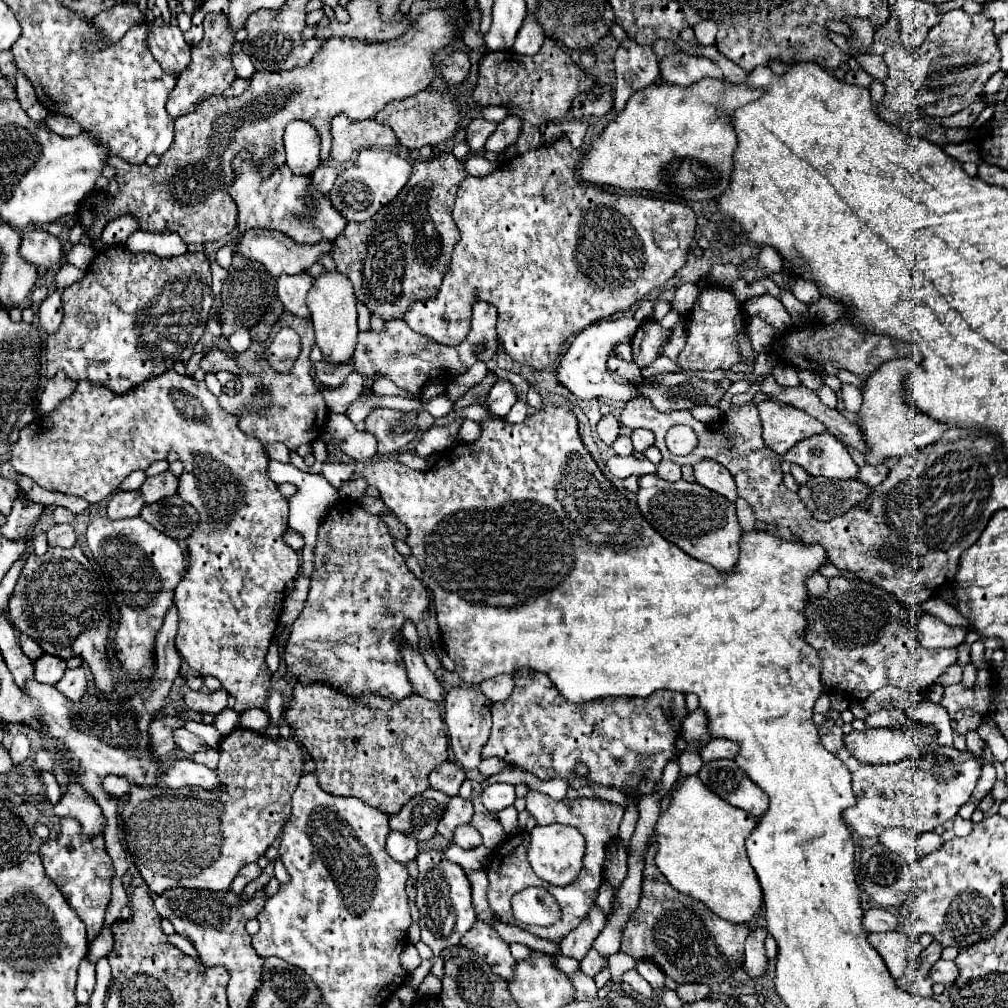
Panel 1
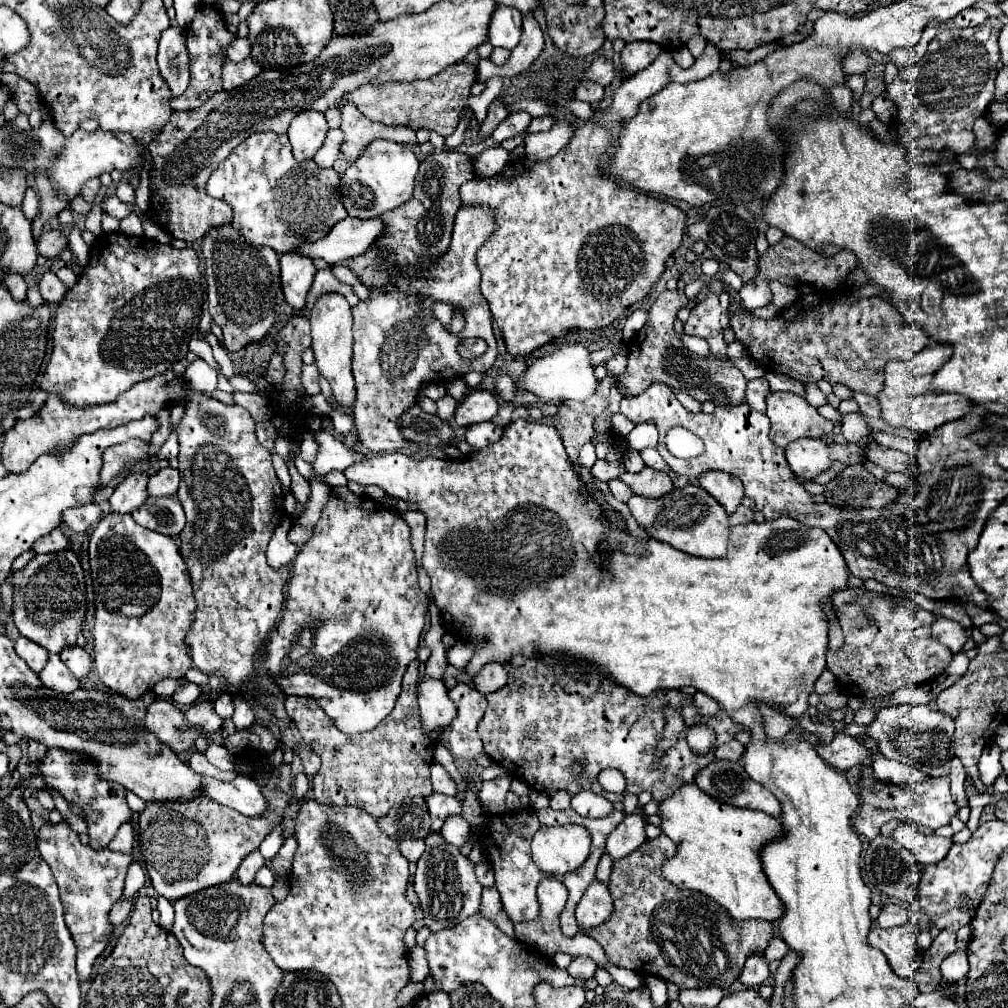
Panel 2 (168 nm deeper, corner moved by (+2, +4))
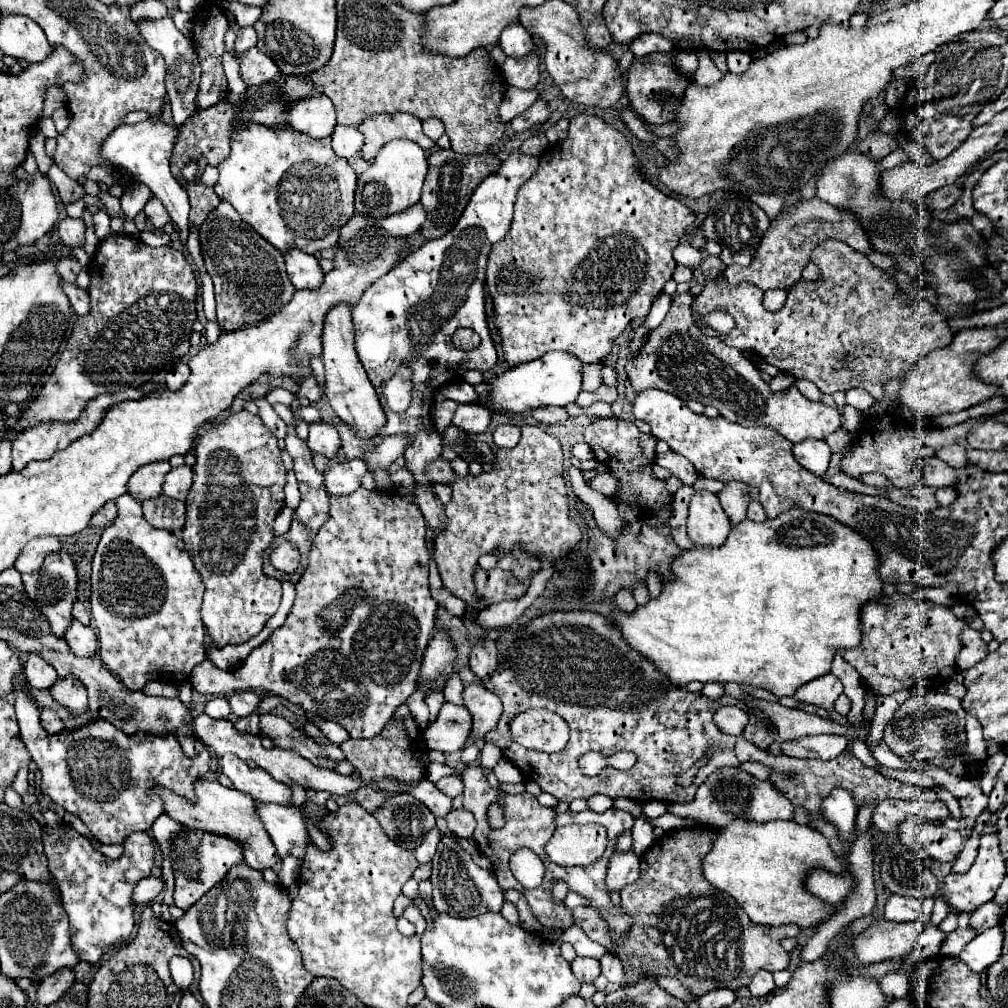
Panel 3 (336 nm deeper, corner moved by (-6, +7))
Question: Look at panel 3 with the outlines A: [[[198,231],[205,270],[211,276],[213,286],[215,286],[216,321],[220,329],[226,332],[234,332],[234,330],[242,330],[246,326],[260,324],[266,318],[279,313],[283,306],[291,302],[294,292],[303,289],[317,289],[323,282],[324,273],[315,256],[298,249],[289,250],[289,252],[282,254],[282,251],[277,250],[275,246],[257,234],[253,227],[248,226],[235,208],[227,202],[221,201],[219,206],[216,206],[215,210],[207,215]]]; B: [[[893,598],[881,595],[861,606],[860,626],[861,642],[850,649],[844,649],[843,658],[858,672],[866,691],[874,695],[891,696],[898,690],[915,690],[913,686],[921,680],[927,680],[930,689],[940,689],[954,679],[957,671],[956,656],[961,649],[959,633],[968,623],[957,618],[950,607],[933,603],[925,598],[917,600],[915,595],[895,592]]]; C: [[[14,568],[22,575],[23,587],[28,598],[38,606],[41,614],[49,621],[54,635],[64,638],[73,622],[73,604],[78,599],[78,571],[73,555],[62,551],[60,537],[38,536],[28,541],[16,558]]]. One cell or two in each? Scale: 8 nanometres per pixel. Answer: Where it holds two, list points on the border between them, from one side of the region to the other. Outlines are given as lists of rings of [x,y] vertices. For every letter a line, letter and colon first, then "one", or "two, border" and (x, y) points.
A: two, border (284, 254), (286, 274), (295, 291)
B: one
C: two, border (61, 551), (49, 553), (38, 569), (21, 574)

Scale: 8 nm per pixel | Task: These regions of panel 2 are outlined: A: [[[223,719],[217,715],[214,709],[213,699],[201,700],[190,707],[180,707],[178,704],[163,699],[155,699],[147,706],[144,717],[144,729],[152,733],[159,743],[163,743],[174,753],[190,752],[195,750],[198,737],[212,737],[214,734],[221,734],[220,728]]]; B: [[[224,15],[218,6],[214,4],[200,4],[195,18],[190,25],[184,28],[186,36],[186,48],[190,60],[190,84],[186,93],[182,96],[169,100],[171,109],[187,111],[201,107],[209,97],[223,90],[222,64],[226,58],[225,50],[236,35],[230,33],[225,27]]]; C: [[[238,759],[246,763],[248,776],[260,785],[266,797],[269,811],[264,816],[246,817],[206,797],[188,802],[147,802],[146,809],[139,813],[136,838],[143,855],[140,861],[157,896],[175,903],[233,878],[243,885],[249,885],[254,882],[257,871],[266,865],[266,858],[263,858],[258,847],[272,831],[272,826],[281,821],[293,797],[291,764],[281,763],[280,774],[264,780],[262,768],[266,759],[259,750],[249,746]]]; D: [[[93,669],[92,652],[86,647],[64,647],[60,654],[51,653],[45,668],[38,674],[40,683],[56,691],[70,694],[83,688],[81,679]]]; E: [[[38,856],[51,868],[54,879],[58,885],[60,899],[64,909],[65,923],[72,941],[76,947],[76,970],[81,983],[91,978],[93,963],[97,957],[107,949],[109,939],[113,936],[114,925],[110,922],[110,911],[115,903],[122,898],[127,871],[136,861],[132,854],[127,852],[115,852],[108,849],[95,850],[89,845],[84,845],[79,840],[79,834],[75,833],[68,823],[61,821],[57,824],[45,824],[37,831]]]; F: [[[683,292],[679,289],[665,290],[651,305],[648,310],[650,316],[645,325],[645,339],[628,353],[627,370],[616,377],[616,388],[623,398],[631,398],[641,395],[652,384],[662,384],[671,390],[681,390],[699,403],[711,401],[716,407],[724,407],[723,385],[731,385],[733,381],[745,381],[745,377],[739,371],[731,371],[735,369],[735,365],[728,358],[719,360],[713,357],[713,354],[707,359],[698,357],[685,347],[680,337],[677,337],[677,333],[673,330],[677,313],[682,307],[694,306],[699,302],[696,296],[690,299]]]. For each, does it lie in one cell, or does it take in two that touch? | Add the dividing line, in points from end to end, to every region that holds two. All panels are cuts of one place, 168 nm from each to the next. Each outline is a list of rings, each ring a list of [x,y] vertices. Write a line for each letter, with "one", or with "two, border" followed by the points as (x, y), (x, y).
A: two, border (186, 709), (184, 713), (185, 719), (197, 725), (203, 734)
B: one
C: two, border (257, 850), (253, 850), (236, 868), (236, 877)
D: two, border (60, 654), (59, 657), (64, 665), (80, 680)
E: one
F: one

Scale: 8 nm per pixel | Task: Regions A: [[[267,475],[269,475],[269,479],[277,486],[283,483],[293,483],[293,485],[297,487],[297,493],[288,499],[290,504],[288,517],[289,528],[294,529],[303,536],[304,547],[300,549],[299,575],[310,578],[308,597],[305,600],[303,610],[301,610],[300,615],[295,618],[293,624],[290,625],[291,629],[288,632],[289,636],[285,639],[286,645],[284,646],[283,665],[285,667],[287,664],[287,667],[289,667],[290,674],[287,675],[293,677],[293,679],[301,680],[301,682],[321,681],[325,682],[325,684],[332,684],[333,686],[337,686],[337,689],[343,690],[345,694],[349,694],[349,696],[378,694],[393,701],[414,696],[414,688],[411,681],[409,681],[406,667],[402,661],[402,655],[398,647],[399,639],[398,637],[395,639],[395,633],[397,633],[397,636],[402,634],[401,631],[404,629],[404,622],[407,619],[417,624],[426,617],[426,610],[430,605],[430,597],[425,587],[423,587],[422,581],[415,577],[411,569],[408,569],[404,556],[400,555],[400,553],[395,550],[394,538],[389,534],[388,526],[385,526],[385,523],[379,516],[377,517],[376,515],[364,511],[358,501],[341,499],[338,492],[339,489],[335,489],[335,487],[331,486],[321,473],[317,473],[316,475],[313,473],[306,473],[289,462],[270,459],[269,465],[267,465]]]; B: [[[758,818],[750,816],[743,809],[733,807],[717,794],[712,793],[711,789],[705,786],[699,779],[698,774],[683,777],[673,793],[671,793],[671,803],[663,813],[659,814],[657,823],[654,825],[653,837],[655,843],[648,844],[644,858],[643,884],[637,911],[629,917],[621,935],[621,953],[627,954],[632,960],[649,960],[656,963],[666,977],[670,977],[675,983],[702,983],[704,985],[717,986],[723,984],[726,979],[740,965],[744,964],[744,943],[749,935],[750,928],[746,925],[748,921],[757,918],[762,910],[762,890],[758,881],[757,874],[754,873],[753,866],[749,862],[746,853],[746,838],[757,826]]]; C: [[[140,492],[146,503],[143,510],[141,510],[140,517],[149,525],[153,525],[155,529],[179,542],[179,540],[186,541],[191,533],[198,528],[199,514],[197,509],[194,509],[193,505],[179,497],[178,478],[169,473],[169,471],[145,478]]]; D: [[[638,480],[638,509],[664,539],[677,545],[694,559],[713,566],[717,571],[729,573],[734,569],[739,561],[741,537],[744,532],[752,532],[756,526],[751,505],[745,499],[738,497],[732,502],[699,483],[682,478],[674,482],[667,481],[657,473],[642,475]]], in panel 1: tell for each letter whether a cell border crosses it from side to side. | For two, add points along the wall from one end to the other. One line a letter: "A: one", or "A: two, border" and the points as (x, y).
A: two, border (341, 499), (324, 515), (317, 529), (313, 549), (313, 570), (310, 577)
B: two, border (654, 843), (655, 866), (672, 886), (680, 892), (704, 903), (726, 920), (746, 923)
C: two, border (177, 494), (173, 493), (146, 504)
D: two, border (735, 502), (734, 506), (738, 523), (743, 532)

